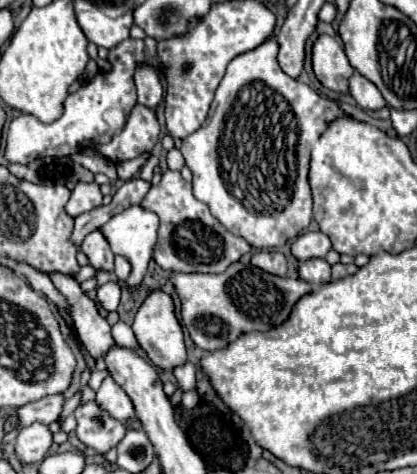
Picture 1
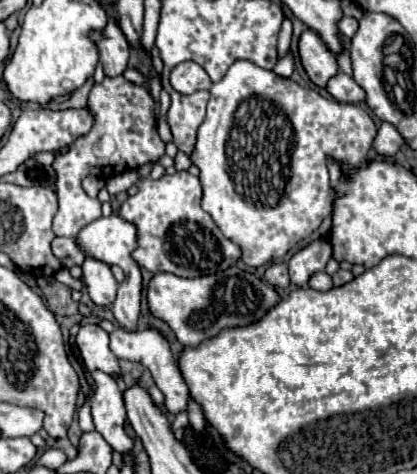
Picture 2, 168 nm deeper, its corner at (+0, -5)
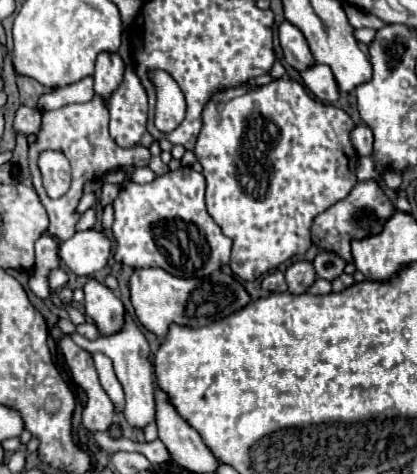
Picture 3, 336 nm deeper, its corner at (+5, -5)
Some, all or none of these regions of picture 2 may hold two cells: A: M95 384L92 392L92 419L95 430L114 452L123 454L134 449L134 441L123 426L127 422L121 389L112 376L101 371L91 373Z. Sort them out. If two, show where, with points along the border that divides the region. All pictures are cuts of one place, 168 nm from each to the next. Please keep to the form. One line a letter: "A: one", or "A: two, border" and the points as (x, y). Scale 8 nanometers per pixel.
A: one

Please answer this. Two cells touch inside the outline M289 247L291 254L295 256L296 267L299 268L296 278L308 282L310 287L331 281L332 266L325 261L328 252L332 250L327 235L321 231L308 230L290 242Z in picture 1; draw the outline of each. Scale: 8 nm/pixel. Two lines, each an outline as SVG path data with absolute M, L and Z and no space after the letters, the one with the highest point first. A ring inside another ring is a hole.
M308 230L301 233L294 241L290 242L291 254L295 256L295 264L312 259L325 259L332 250L332 244L327 235L321 231Z
M312 259L296 264L299 274L296 278L310 284L310 287L321 286L331 281L332 266L325 259Z

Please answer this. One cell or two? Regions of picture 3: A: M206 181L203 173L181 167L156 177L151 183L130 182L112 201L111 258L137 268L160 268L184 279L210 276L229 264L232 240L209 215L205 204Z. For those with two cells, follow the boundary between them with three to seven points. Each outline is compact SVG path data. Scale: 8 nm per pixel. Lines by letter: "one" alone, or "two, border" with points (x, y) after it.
A: one

